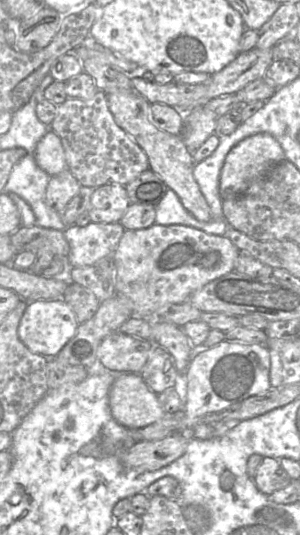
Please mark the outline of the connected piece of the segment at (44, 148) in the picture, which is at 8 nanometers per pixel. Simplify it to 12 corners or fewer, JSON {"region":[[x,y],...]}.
{"region":[[50,128],[35,161],[50,177],[68,170],[61,139]]}

